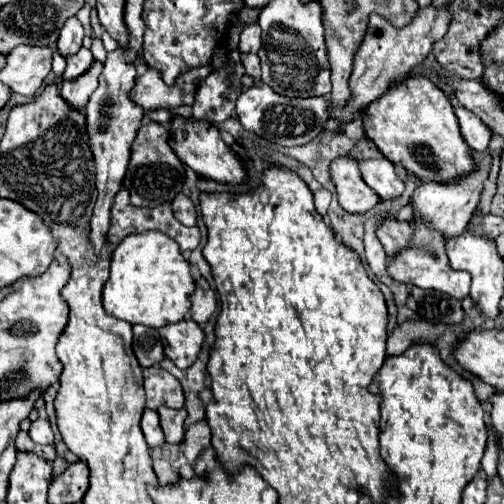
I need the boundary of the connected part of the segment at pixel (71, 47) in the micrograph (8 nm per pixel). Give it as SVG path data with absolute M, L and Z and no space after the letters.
M68 18L58 38L58 54L62 58L76 54L82 48L82 40L84 40L84 28L80 28L76 18Z

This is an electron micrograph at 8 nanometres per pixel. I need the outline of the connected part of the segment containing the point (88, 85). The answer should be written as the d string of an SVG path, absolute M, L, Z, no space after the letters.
M94 62L92 68L82 76L82 80L62 82L60 94L70 108L84 110L90 94L96 90L96 76L100 76L100 68L102 68L102 62Z

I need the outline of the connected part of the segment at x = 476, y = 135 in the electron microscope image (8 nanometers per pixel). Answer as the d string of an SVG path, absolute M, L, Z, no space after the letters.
M458 106L454 114L458 118L460 134L468 144L468 148L476 152L484 152L484 148L488 148L490 142L490 128L474 112L468 112L464 106Z

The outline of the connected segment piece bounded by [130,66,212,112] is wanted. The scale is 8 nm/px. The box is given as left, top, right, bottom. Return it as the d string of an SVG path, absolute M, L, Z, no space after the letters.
M198 66L198 68L192 68L190 72L180 74L176 78L176 82L172 86L168 86L162 80L162 74L158 70L148 68L148 72L144 76L136 78L136 86L132 88L130 96L146 112L158 110L158 108L174 110L184 104L192 106L200 80L204 80L204 76L208 76L210 72L212 72L212 66Z

